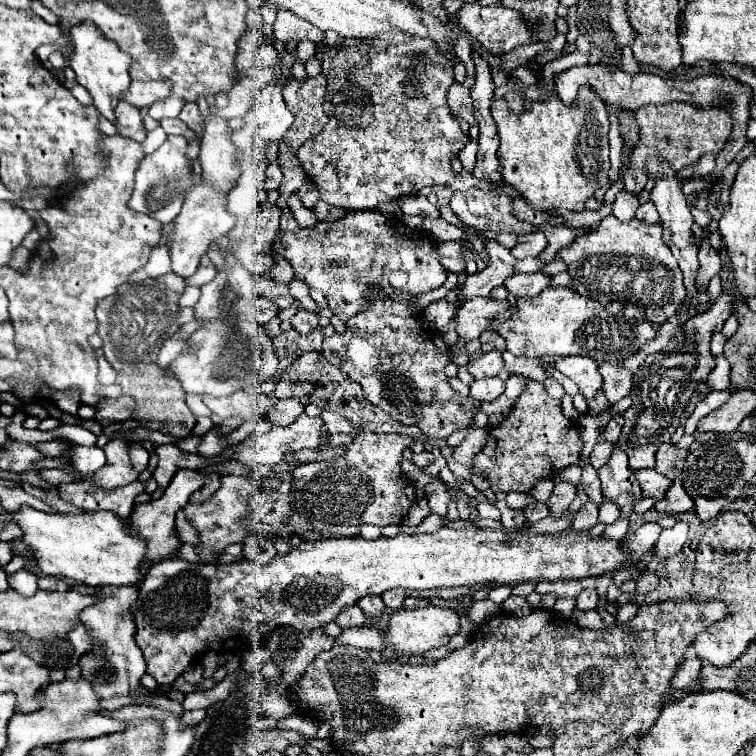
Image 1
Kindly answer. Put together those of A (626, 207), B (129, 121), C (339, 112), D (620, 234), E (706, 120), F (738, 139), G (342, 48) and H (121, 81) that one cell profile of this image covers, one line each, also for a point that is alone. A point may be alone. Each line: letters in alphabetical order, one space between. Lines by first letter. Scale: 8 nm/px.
A
B
C G
D
E
F
H

